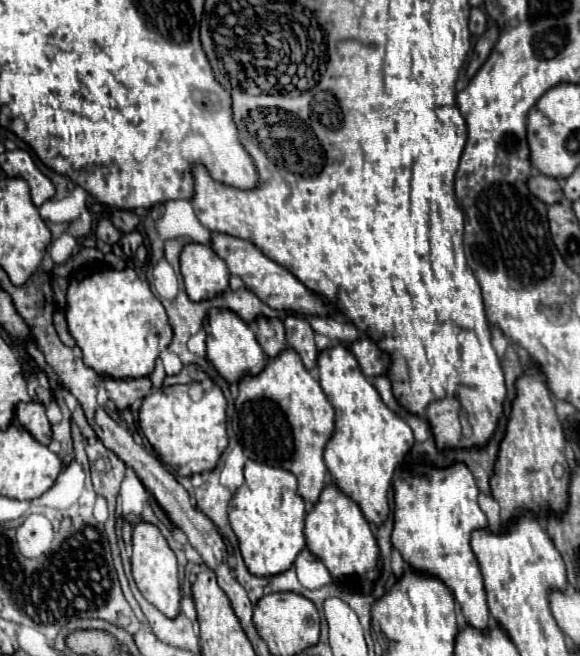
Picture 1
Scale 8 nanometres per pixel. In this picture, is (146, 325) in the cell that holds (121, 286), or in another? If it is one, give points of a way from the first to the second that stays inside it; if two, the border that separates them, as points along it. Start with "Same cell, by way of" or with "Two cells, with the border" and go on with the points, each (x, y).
Same cell, by way of (128, 303), (120, 325), (137, 332)

